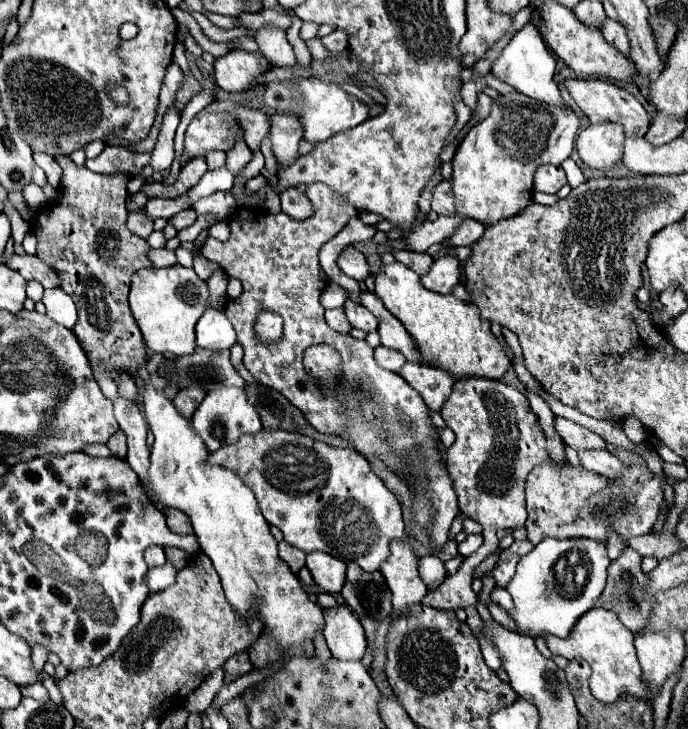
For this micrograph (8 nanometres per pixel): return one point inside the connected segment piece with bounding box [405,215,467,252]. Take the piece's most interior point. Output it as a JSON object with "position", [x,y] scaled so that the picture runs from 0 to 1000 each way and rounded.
{"position":[625,318]}

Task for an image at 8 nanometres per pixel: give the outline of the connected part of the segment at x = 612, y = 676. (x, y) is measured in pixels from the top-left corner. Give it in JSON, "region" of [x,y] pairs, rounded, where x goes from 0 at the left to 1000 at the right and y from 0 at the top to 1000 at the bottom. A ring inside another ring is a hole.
{"region":[[[859,834],[839,853],[833,872],[827,872],[827,875],[789,872],[789,875],[792,875],[792,881],[804,897],[815,897],[824,905],[847,903],[859,914],[862,925],[856,930],[856,938],[859,938],[859,952],[868,960],[888,966],[900,955],[917,952],[917,955],[938,960],[940,966],[949,968],[949,960],[955,957],[958,949],[935,930],[935,919],[932,919],[932,911],[926,905],[926,894],[920,886],[923,870],[914,861],[908,861],[903,856],[903,850],[897,850],[897,845],[891,845],[891,840],[876,837],[876,834]]]}

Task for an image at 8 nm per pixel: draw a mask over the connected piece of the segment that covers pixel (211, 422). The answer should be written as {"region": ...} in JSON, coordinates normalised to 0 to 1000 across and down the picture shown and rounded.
{"region":[[[324,529],[324,532],[313,532],[313,535],[301,538],[298,549],[289,554],[289,560],[278,576],[283,582],[283,590],[295,601],[298,612],[304,615],[304,620],[313,620],[327,609],[344,606],[350,595],[359,595],[359,593],[371,595],[382,587],[379,576],[376,576],[376,565],[359,549],[356,532],[342,532],[342,529]]]}

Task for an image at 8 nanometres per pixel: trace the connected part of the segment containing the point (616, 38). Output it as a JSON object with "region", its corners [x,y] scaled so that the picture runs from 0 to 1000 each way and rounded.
{"region":[[[879,25],[876,33],[874,33],[874,44],[876,44],[876,49],[885,60],[891,60],[903,74],[914,77],[914,55],[911,55],[908,38],[897,27]]]}

